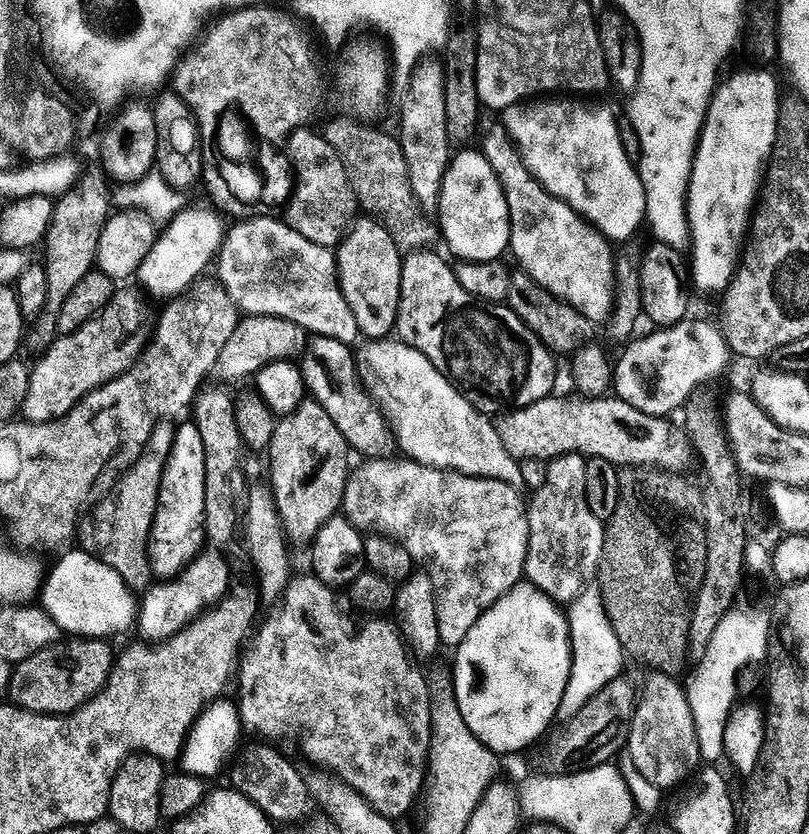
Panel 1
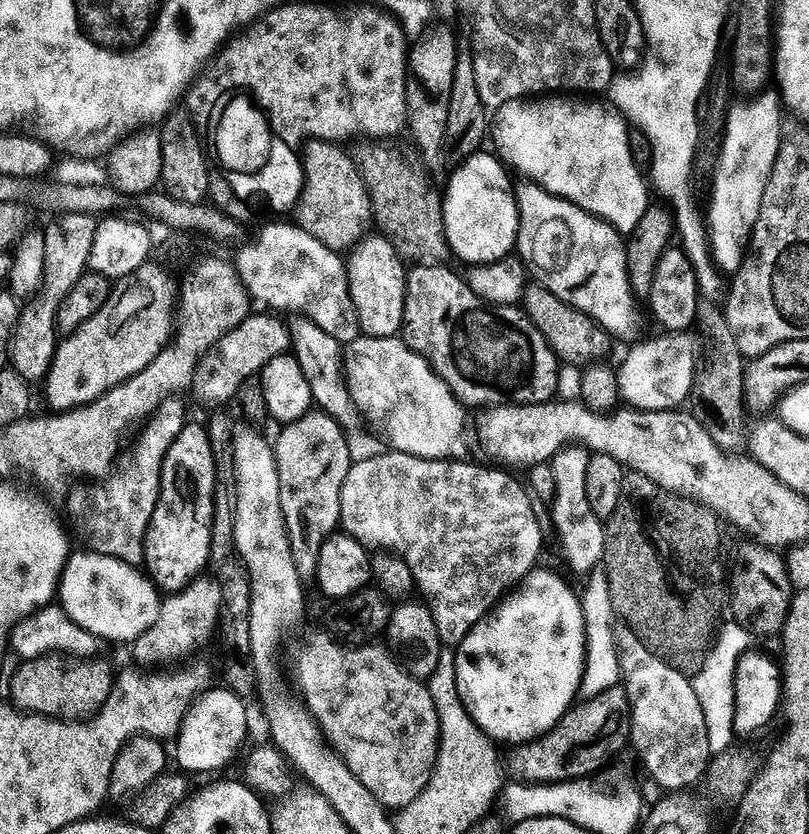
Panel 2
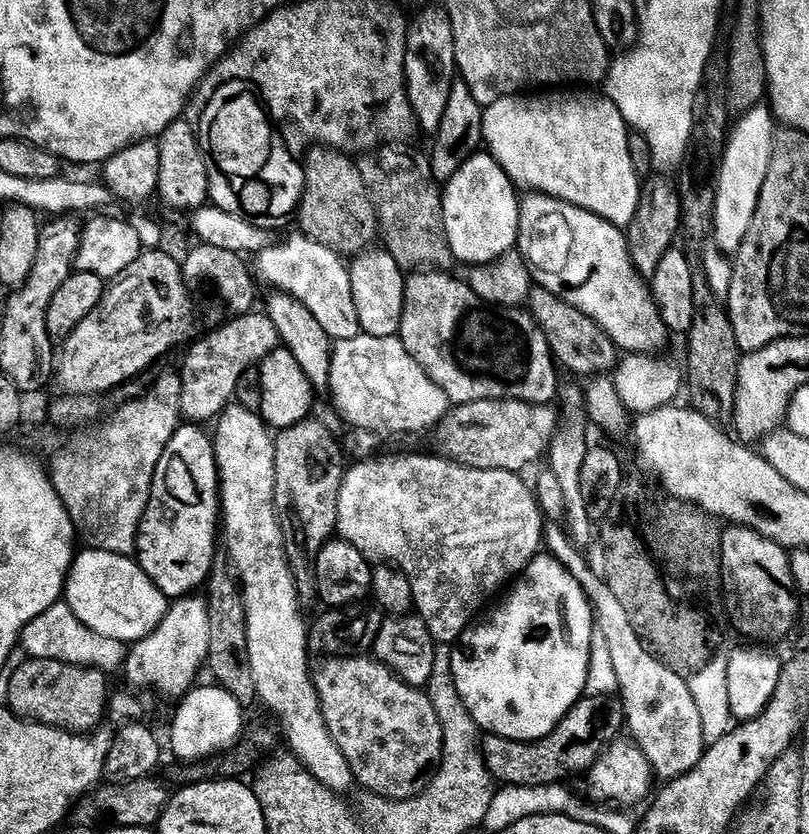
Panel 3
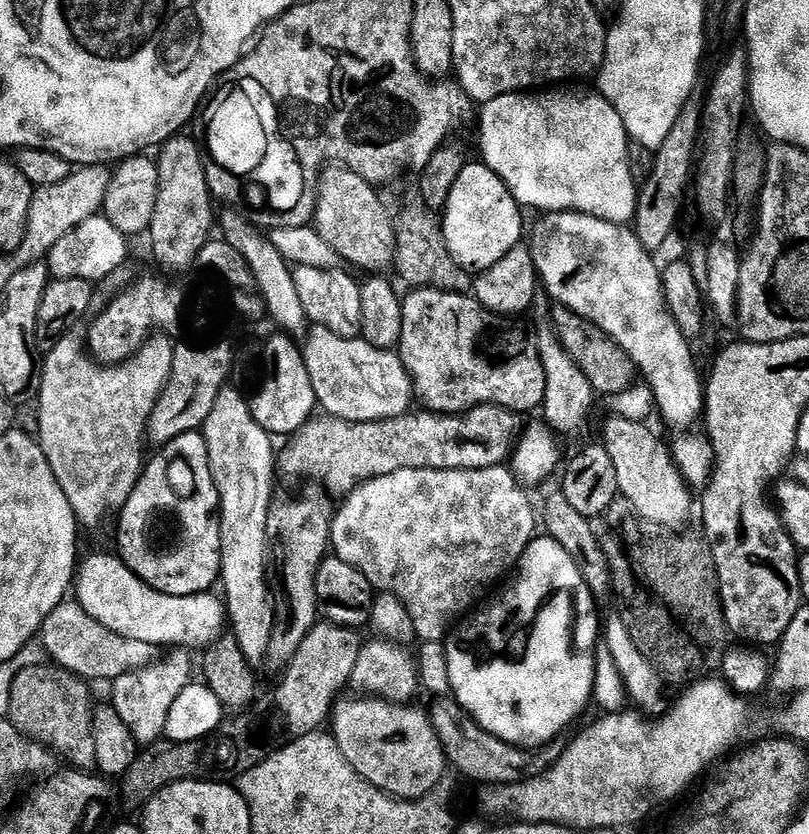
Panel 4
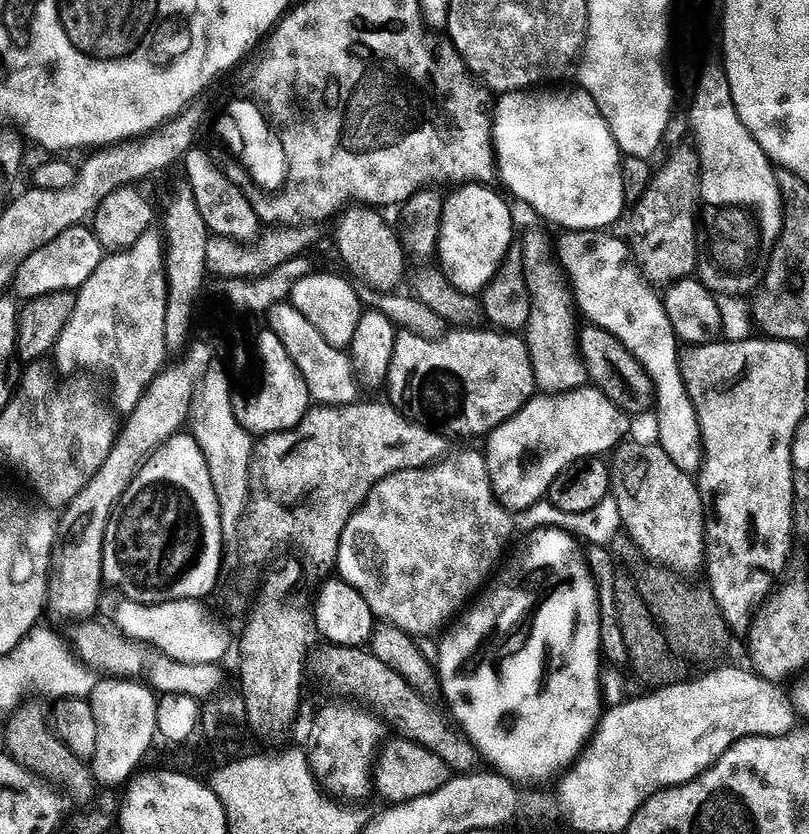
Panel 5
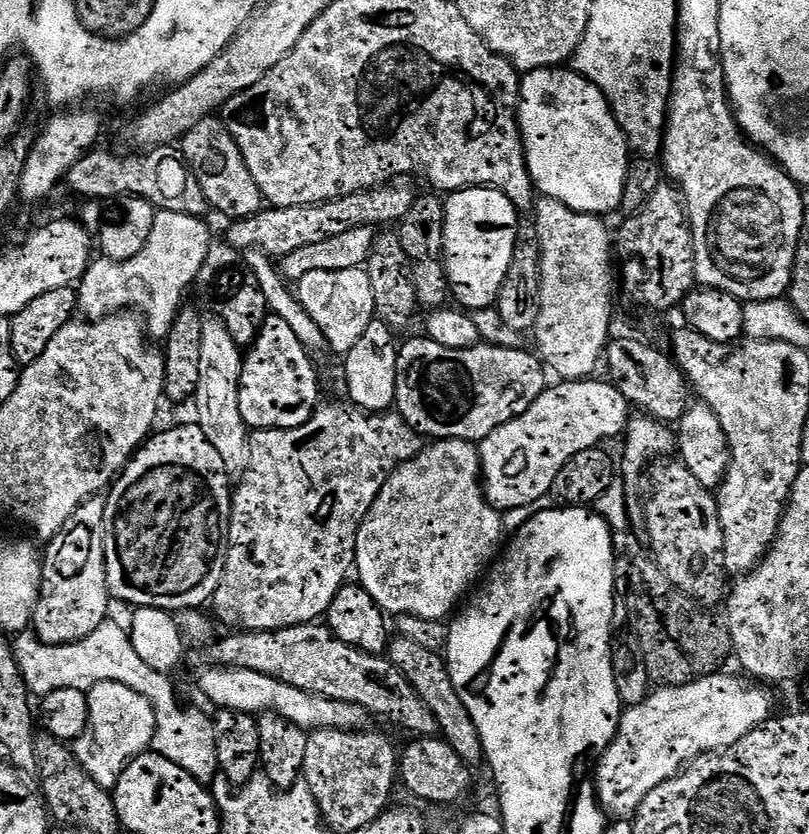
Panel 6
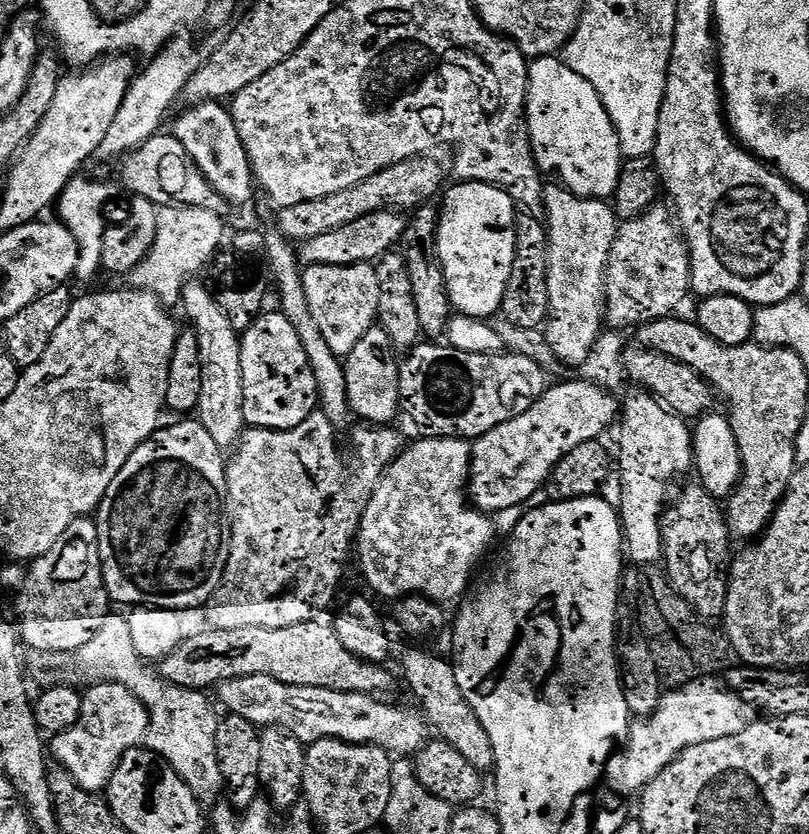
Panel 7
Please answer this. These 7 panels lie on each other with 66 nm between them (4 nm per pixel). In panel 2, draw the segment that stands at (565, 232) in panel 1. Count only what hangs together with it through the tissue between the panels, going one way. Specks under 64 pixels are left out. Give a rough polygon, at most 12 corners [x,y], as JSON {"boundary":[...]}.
{"boundary":[[517,183],[531,279],[605,332],[638,306],[625,237]]}

